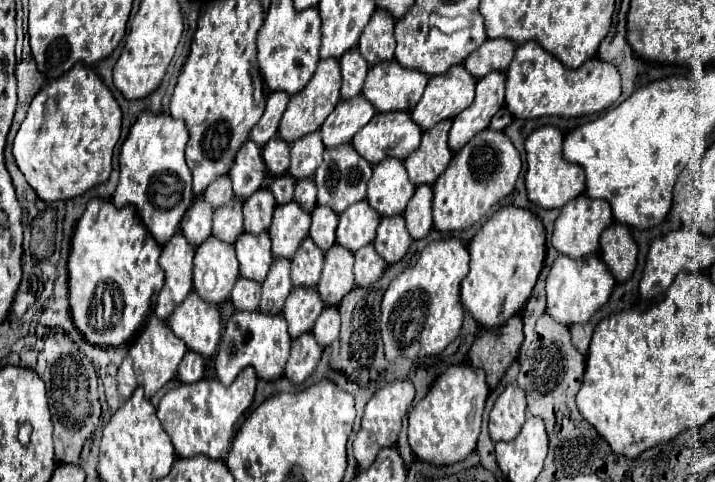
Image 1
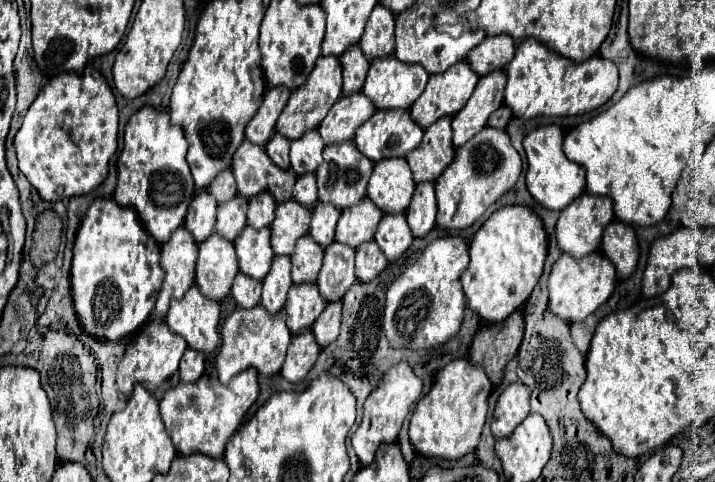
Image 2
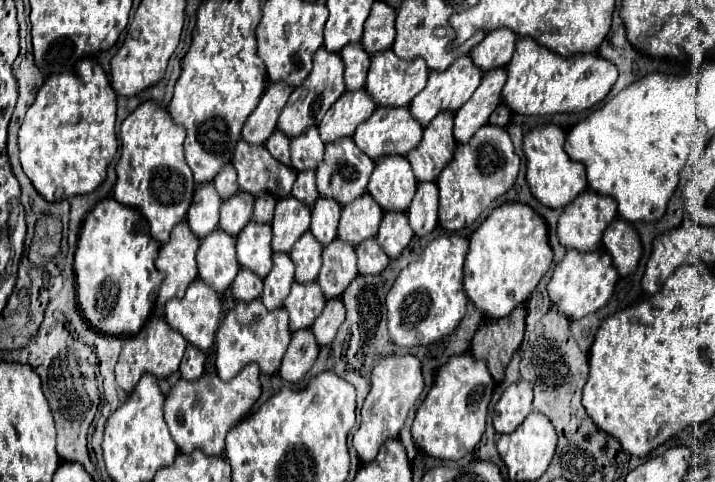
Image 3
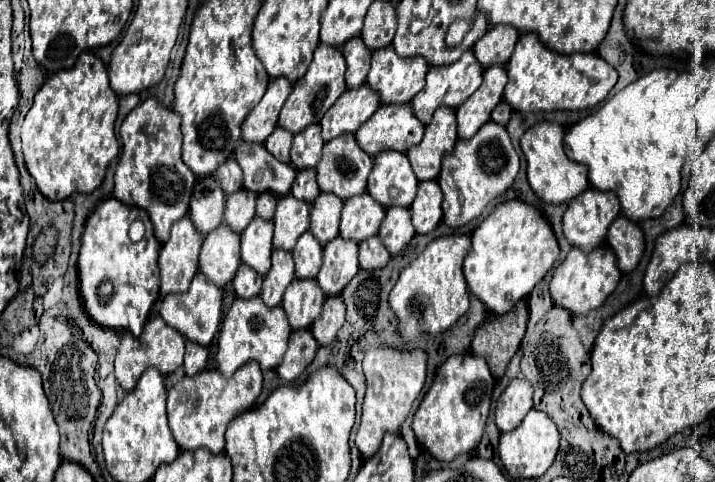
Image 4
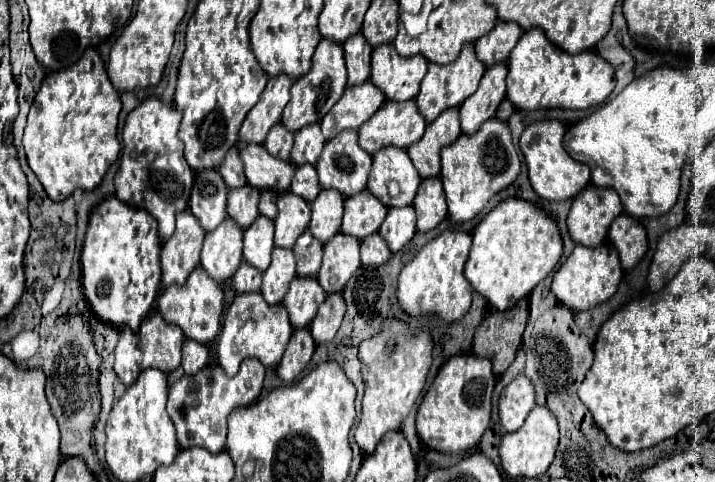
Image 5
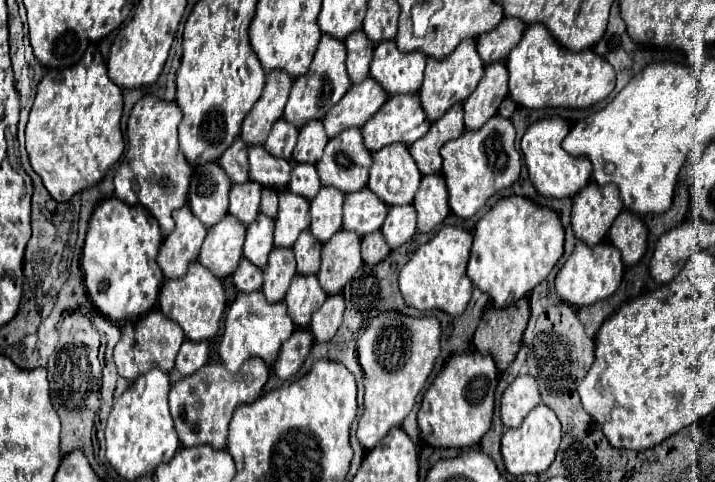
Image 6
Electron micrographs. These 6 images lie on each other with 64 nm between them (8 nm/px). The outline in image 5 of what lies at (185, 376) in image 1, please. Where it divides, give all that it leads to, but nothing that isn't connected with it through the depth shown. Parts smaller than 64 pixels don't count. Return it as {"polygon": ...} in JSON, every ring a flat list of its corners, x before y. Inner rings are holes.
{"polygon":[[188,340,182,346,182,368,186,374,196,374,200,368,204,368,208,362,208,348,200,342]]}

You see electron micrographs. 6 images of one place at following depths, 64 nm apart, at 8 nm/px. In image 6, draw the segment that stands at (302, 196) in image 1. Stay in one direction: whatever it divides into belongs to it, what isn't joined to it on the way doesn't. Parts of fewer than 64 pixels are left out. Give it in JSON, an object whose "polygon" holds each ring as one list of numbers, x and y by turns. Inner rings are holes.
{"polygon":[[294,164,288,188,292,192,296,192,298,196,304,196,306,200,312,200,318,194,318,190,322,188,316,166,312,166,312,164]]}

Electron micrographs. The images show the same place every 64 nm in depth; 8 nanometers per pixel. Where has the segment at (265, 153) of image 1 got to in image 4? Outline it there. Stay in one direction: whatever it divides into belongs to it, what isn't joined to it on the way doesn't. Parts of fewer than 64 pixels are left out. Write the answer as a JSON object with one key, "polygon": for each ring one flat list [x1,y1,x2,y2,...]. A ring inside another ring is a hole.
{"polygon":[[276,126,274,132,268,136,268,140,264,142,266,150,276,156,280,162,290,162,290,146,292,146,292,134,286,132,284,128]]}

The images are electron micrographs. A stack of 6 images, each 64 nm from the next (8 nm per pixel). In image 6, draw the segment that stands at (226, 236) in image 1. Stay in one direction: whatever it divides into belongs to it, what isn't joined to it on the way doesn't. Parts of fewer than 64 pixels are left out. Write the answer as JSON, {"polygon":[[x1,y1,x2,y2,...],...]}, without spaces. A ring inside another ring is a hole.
{"polygon":[[248,180,244,184,234,184,230,190,230,214,236,216,242,224,250,224,256,220,260,212,260,192,262,186]]}

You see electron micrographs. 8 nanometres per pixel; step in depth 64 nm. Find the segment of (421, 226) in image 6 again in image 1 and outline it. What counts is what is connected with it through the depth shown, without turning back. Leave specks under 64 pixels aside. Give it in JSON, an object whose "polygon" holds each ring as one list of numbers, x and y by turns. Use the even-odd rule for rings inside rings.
{"polygon":[[420,184,416,188,412,200,404,210,404,218,406,218,406,228,414,240,420,240,430,232,434,220,432,220,432,188,428,184,424,186]]}

